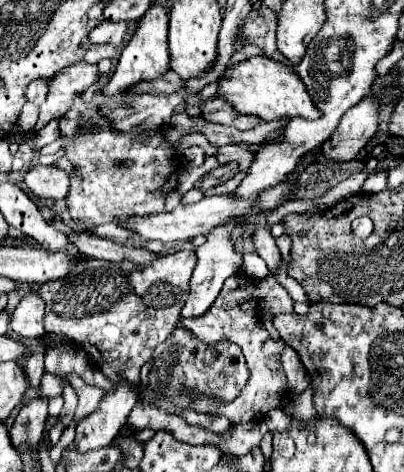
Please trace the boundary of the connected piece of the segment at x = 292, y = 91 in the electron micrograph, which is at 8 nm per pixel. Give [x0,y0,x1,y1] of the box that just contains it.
[217,56,321,120]

